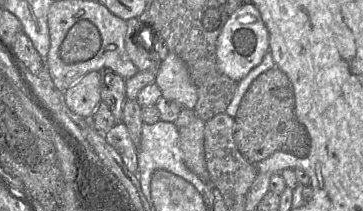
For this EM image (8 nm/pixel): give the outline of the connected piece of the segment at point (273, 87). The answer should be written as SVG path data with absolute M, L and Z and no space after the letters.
M278 67L259 75L248 87L234 116L233 139L242 156L251 163L269 157L287 140L287 125L293 123L294 90L289 77Z

